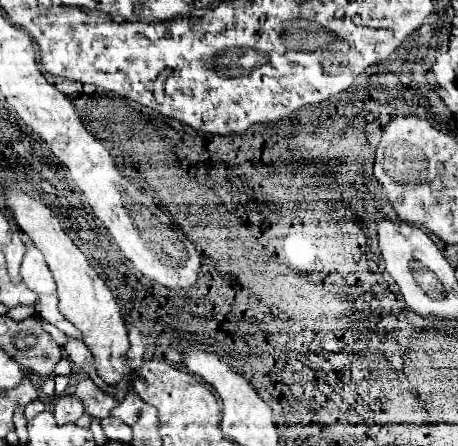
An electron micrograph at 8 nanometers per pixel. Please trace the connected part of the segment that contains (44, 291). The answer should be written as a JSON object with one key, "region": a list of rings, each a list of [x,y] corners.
{"region":[[[31,247],[25,257],[23,257],[23,265],[21,265],[21,275],[25,279],[25,285],[35,291],[37,295],[53,295],[55,293],[55,281],[49,275],[49,269],[43,267],[43,271],[35,269],[39,261],[35,261],[37,251],[35,247]]]}

